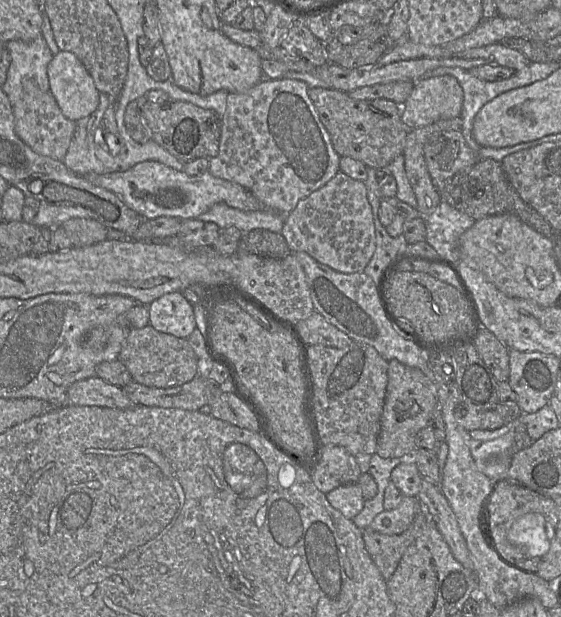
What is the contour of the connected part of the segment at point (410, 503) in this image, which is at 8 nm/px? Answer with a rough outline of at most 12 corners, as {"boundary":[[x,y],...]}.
{"boundary":[[417,497],[375,516],[369,528],[387,535],[409,528],[420,510]]}

